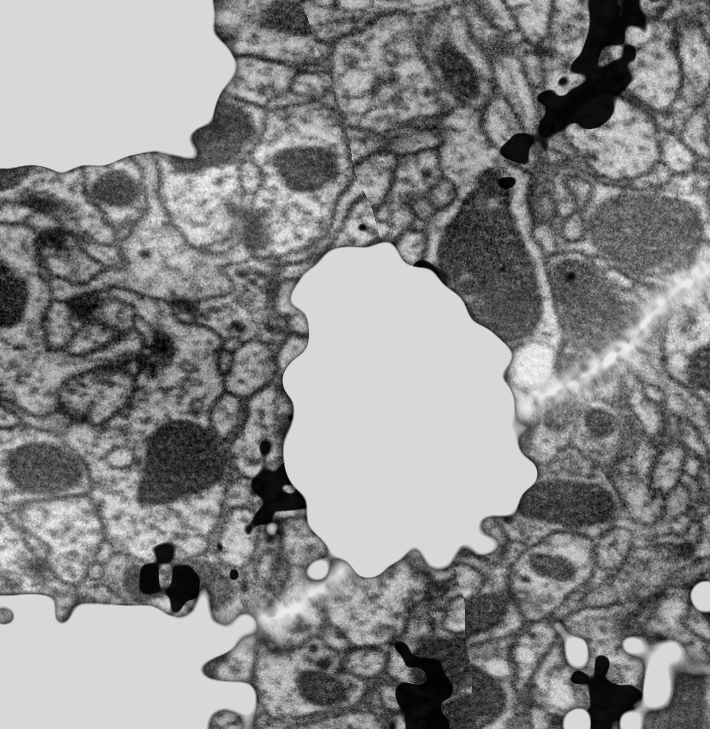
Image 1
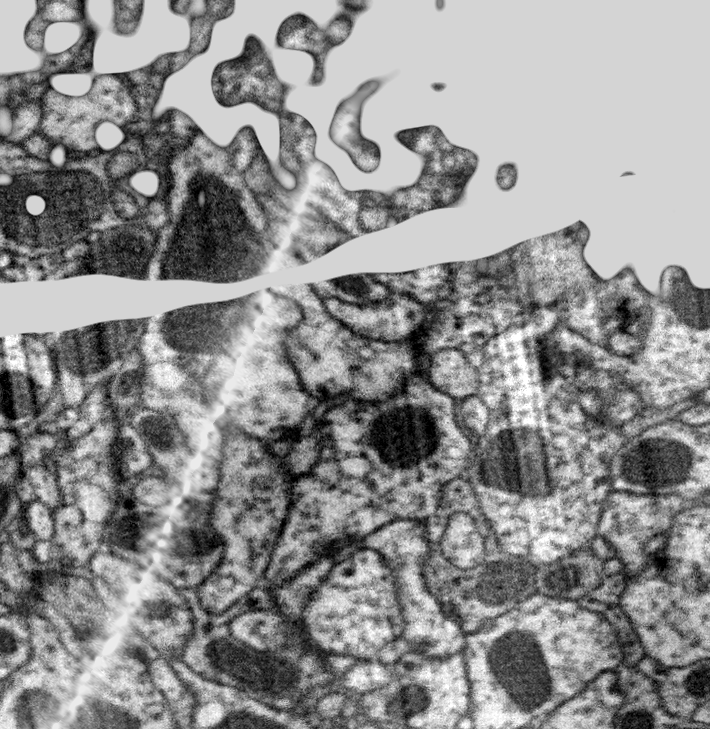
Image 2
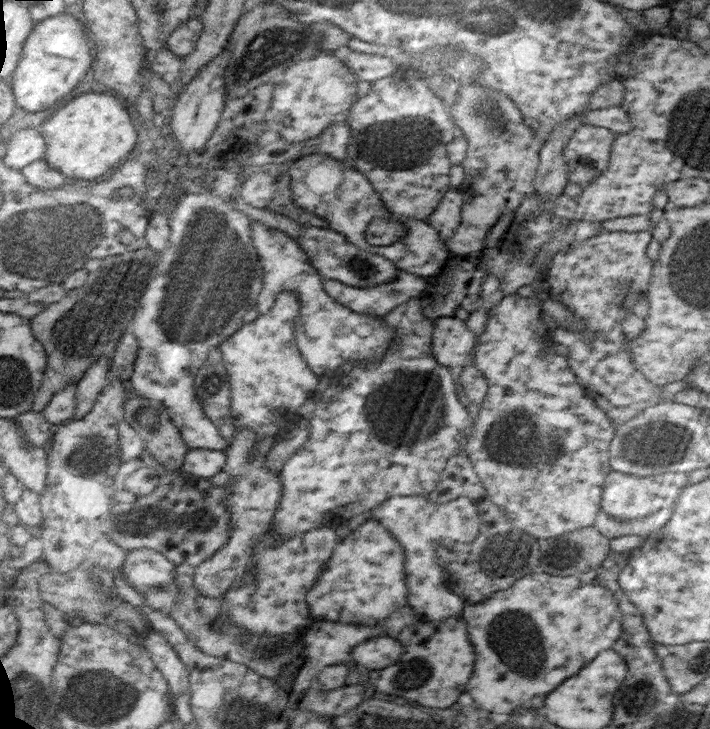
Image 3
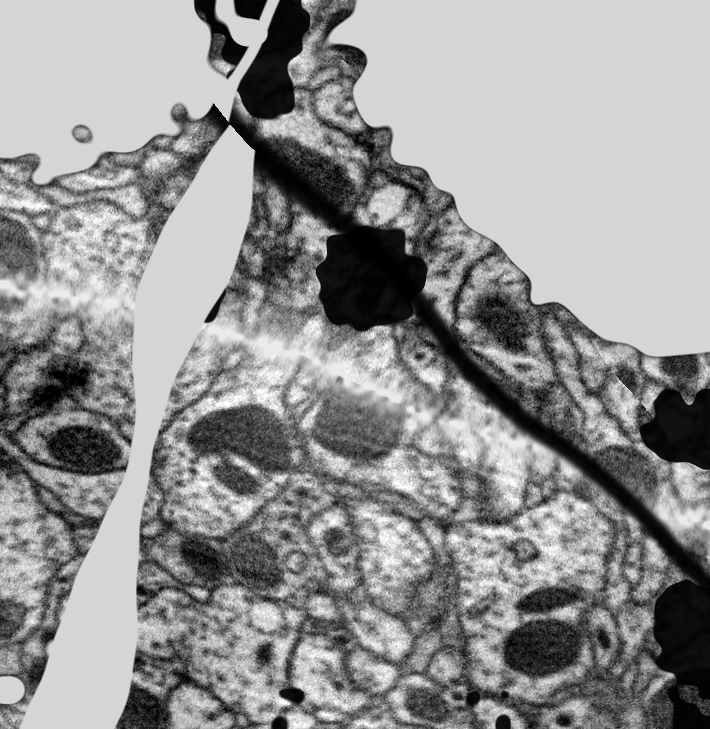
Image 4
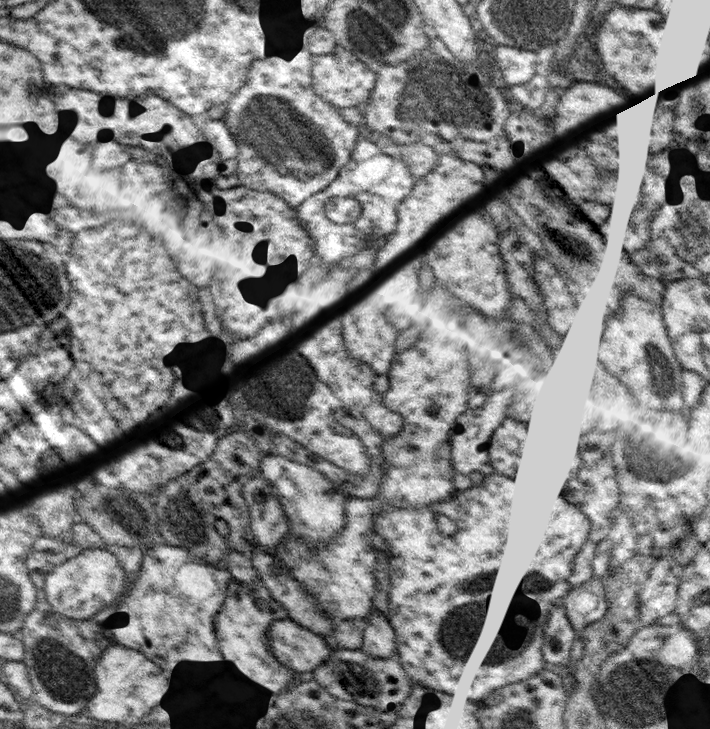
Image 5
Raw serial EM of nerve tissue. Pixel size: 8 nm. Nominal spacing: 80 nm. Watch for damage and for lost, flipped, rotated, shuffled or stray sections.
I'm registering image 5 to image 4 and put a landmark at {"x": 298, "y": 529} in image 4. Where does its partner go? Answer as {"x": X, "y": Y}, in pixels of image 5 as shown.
{"x": 226, "y": 491}

